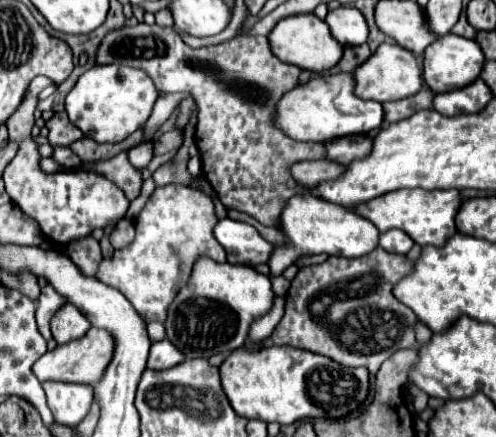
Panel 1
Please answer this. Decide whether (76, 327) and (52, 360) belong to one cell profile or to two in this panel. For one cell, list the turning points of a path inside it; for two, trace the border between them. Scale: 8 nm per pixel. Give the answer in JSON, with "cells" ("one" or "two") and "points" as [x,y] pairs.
{"cells":"two","points":[[58,344],[68,343],[69,341],[80,339],[81,337],[83,337],[83,335],[86,335],[89,332],[89,329],[92,326]]}

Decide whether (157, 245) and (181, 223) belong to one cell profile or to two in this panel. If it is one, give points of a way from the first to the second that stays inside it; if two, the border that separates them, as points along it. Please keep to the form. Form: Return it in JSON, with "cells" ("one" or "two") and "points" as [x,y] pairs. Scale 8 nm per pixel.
{"cells":"one","points":[[166,231]]}

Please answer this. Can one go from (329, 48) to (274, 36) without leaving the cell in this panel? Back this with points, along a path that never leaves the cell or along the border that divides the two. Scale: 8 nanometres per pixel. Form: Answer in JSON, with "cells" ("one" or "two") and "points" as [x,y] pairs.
{"cells":"one","points":[[302,49]]}

